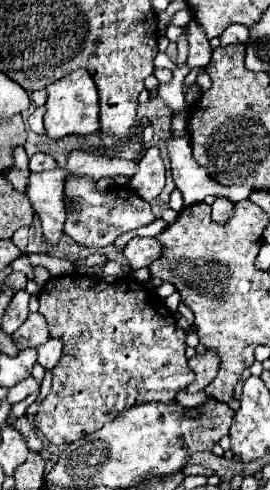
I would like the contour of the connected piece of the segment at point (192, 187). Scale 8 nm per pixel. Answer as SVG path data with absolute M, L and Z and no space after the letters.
M169 137L167 141L169 157L171 157L171 169L173 179L177 183L177 189L183 193L185 205L201 203L205 197L225 197L231 203L245 201L253 189L249 185L235 185L235 187L221 187L205 167L197 165L197 161L191 155L191 141L189 137Z

